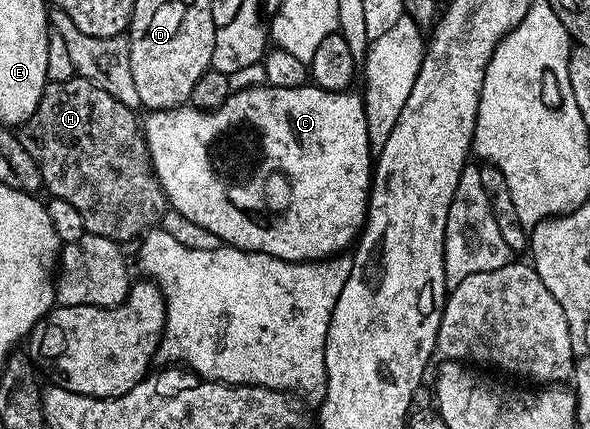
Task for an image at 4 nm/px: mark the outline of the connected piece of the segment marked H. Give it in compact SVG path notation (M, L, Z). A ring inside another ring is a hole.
M76 77L69 81L48 83L47 88L41 93L41 101L37 105L33 117L26 119L17 131L21 145L25 145L25 149L29 149L29 157L33 157L33 161L37 161L37 169L43 178L43 187L46 190L51 190L50 194L54 198L69 201L69 205L73 205L73 209L77 209L77 213L81 213L81 221L85 221L85 229L88 233L112 239L120 245L127 245L130 239L136 238L135 240L138 240L146 235L150 228L162 220L164 211L168 210L169 207L165 193L161 189L159 179L155 176L155 170L151 164L151 154L147 151L147 139L143 135L140 116L135 116L135 113L132 108L121 105L121 101L117 101L117 97L109 97L109 93L105 93L105 89L93 85L88 79Z

